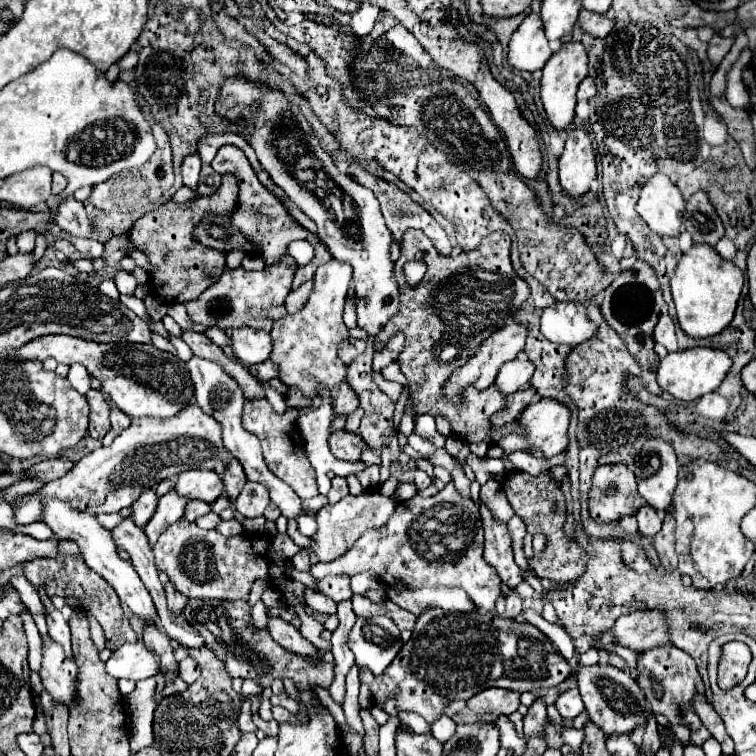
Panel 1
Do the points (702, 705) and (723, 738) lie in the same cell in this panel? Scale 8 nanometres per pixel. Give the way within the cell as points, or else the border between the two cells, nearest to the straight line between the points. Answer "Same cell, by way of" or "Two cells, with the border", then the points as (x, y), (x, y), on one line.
Same cell, by way of (708, 723)

